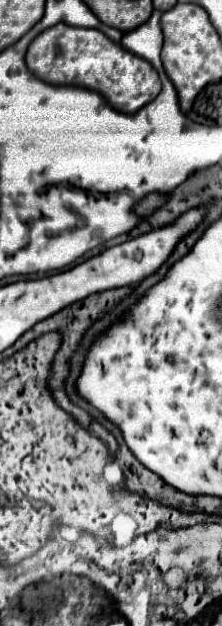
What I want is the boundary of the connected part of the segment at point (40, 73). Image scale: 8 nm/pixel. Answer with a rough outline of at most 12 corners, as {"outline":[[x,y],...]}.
{"outline":[[55,24],[29,44],[43,82],[95,90],[125,114],[155,100],[147,60],[95,28]]}

